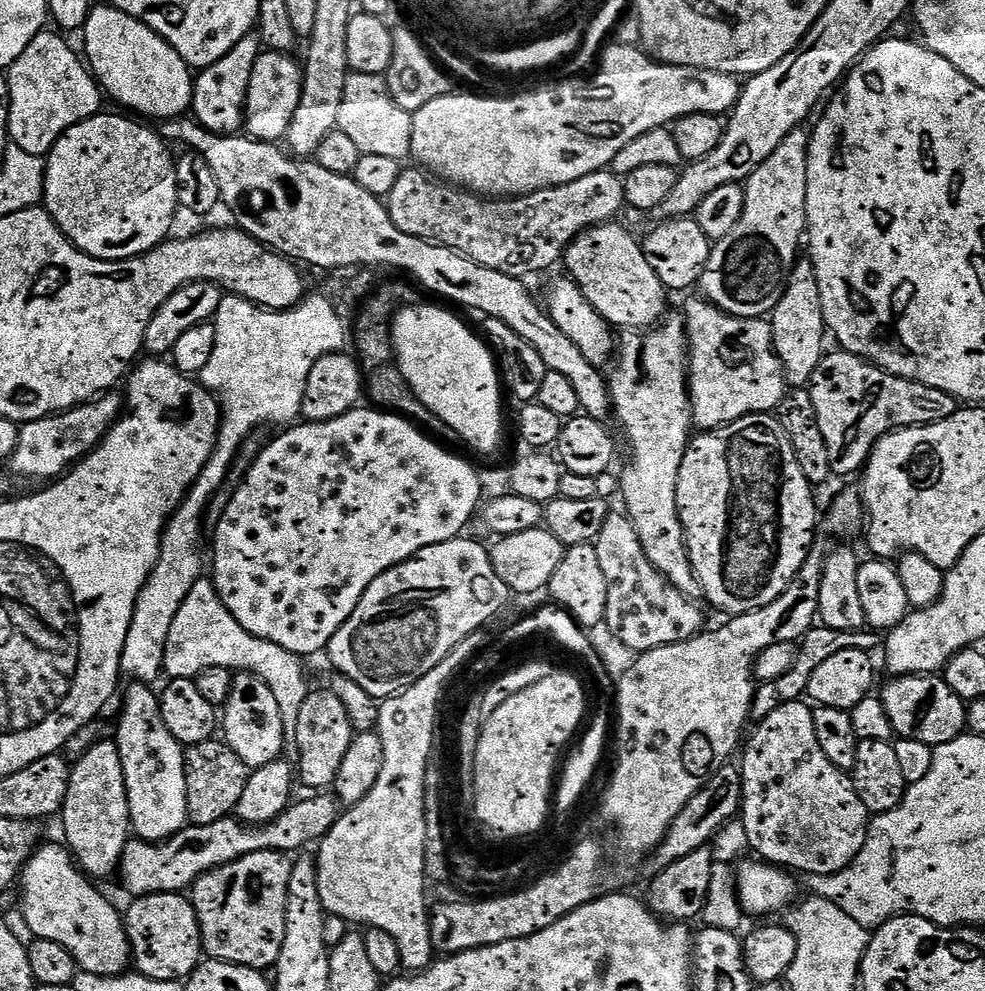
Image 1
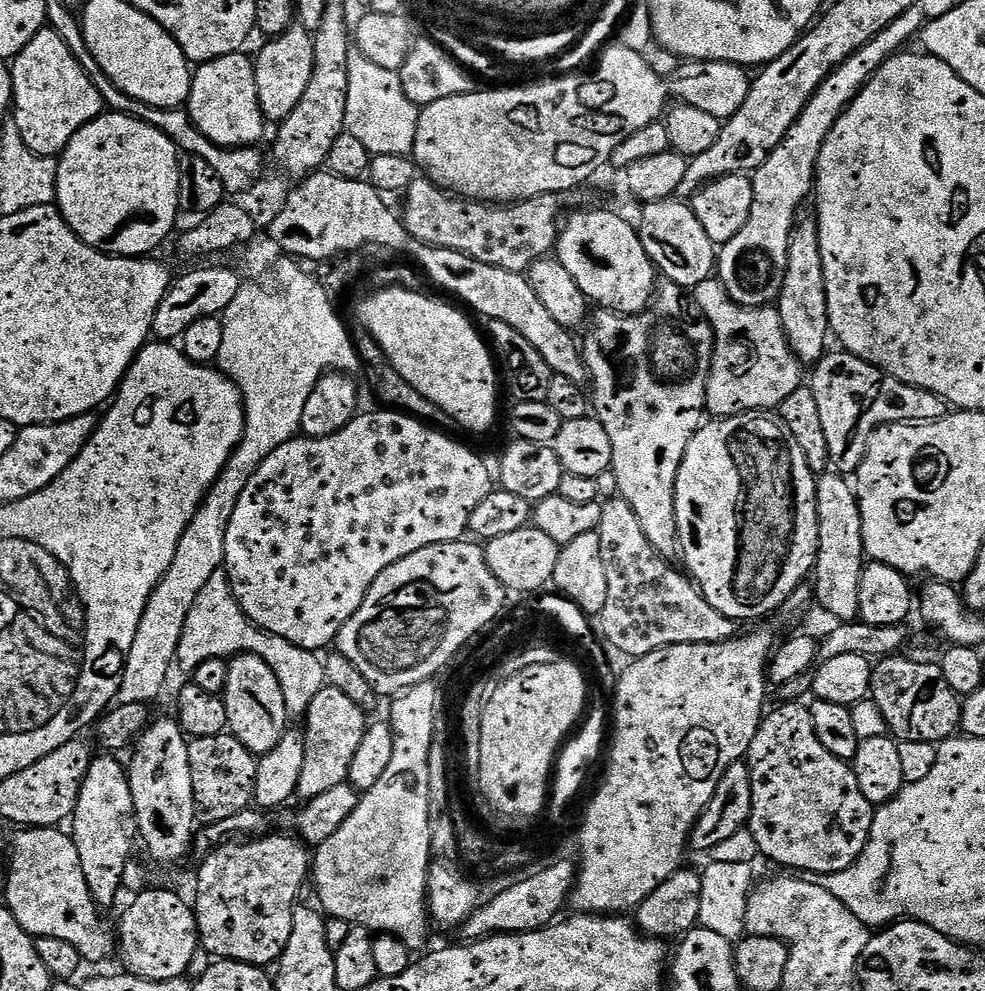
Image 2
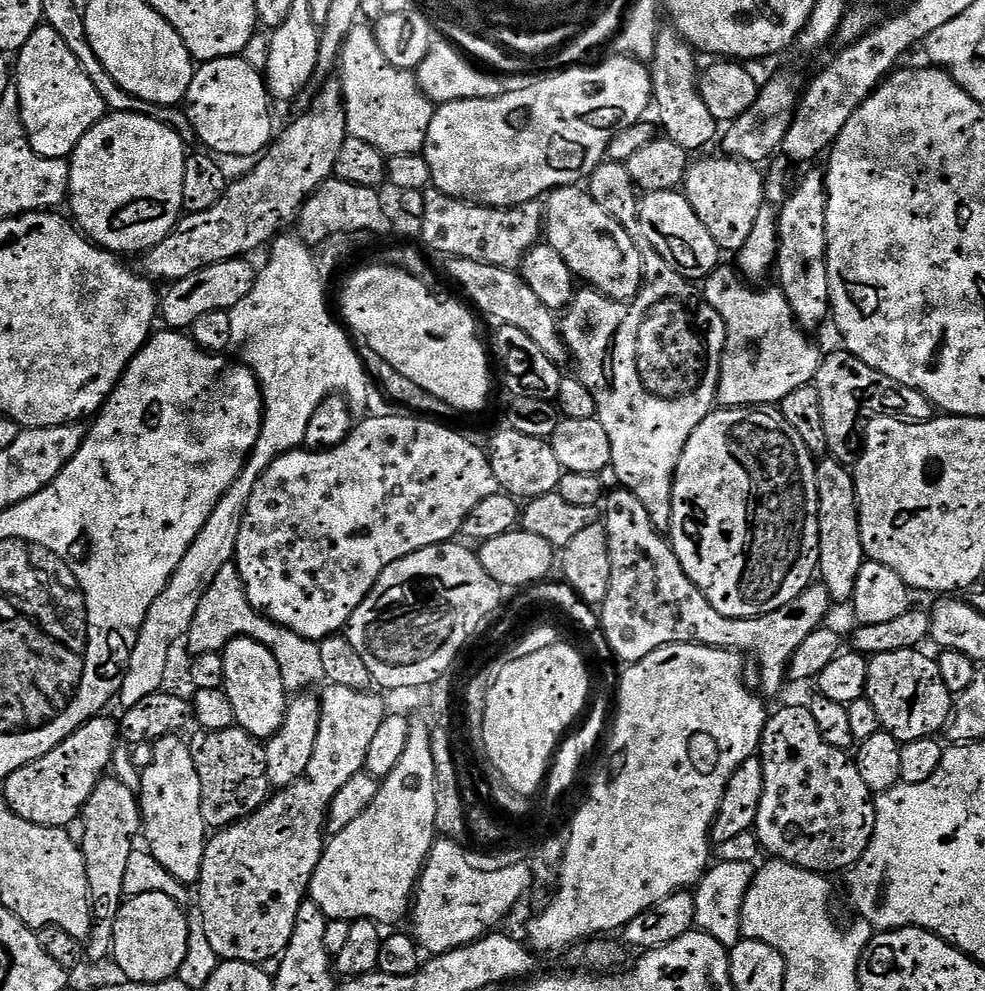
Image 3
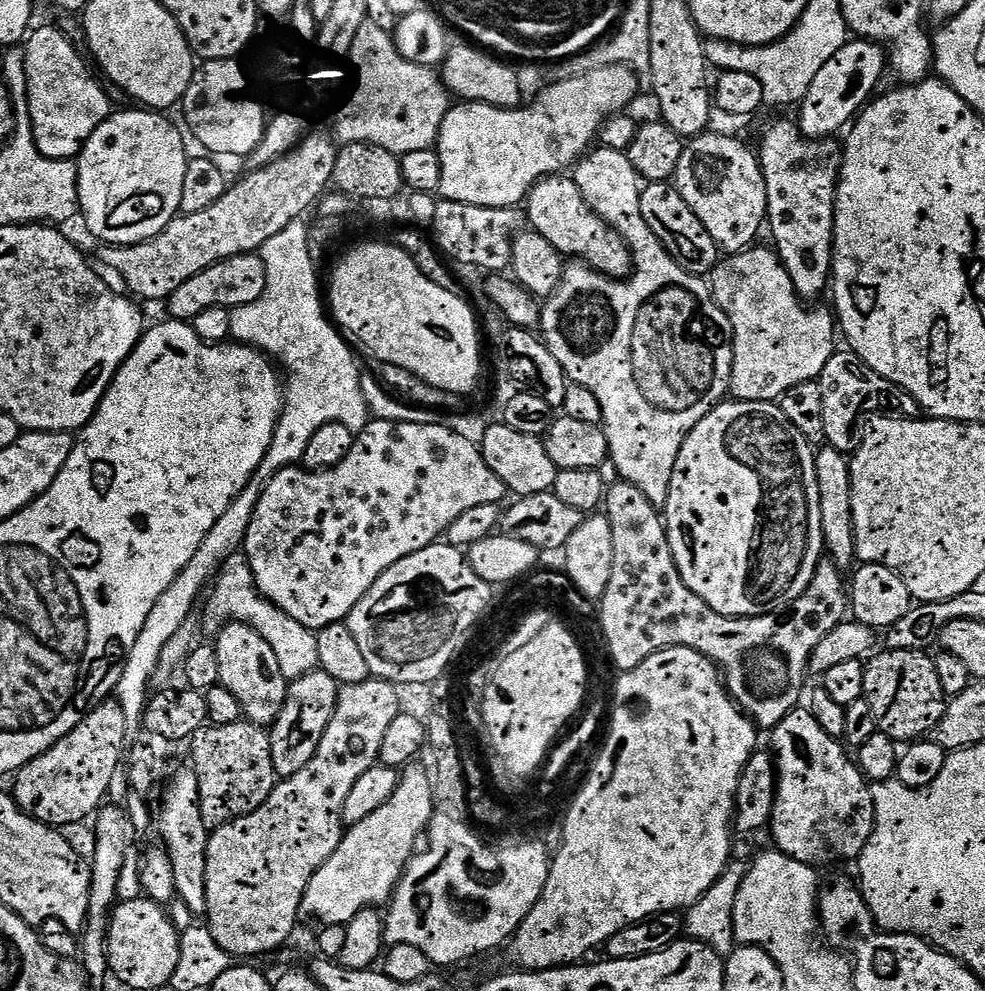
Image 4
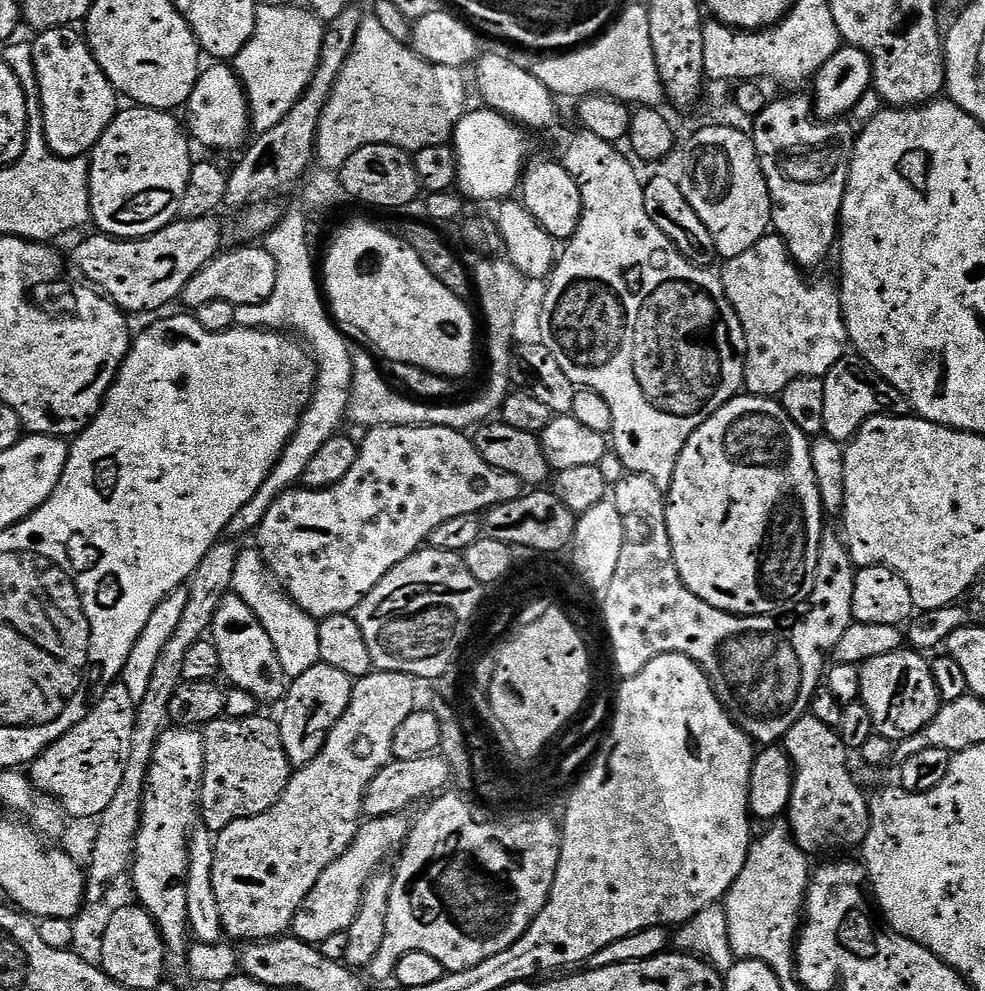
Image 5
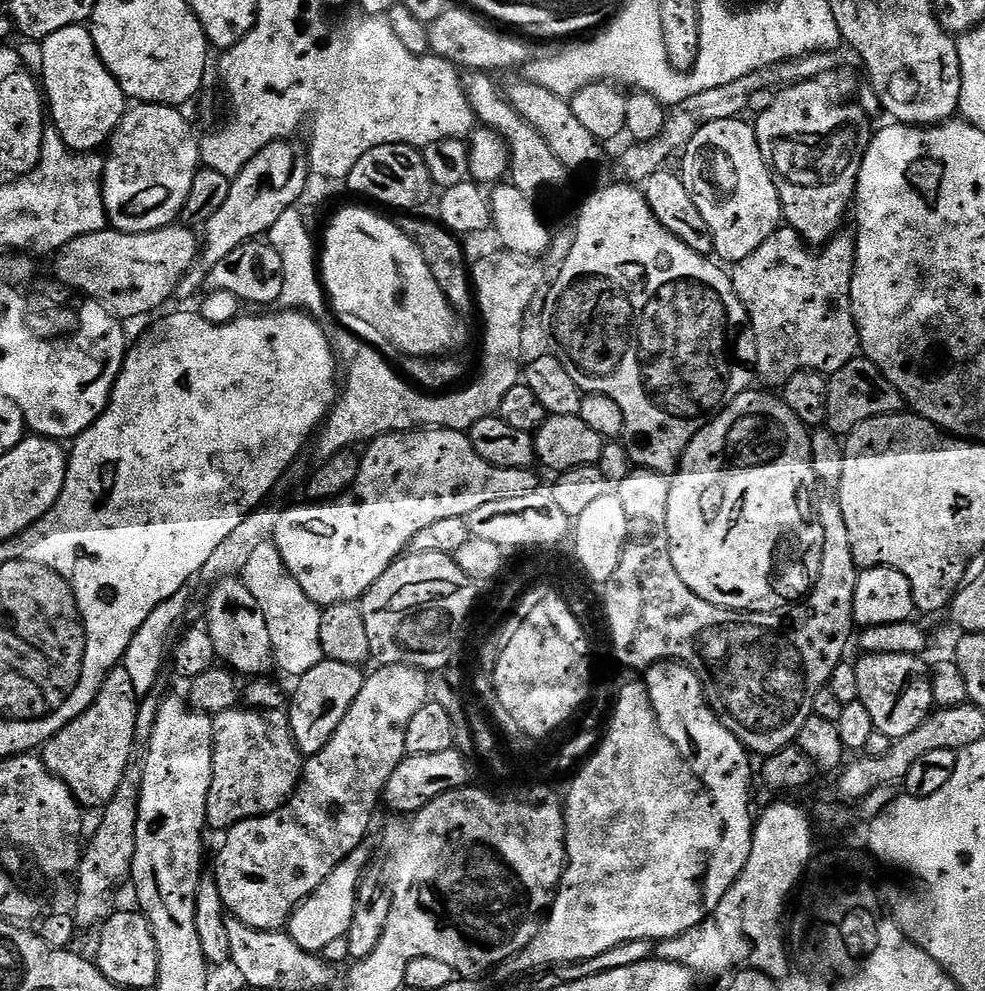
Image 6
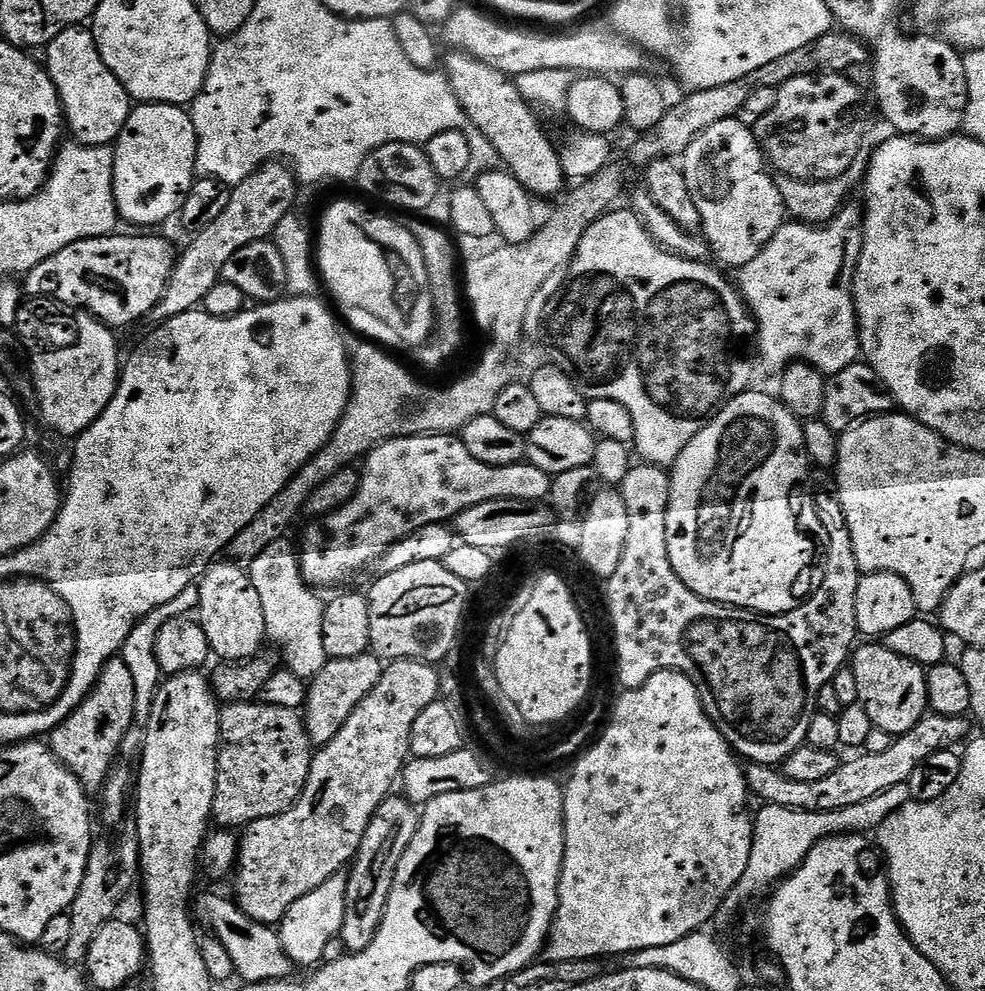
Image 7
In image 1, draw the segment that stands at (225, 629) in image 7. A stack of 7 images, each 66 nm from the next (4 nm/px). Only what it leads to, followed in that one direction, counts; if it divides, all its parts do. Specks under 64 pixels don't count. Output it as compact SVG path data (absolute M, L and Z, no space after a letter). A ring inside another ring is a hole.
M240 674L233 679L232 693L227 704L222 708L222 736L234 752L242 758L242 762L248 764L249 769L255 770L281 759L283 752L280 751L286 747L282 710L278 706L278 698L274 698L274 690L270 690L270 686L262 677L253 674Z

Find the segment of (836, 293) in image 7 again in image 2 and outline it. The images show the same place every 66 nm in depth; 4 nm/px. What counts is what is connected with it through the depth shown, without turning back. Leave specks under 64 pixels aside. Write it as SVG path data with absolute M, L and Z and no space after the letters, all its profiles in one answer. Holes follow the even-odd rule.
M710 278L694 289L694 304L699 315L712 323L716 339L704 403L705 409L713 417L779 409L789 394L802 387L800 359L786 338L782 318L775 307L742 306L730 298L716 278Z

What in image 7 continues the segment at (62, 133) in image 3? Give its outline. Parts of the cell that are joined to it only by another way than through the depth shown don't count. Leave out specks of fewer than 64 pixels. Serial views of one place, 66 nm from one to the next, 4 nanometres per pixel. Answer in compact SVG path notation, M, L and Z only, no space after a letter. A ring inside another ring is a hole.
M84 26L62 30L58 38L48 43L47 52L46 67L60 95L71 139L86 146L115 145L122 134L122 126L126 126L126 118L130 118L134 101L110 66L102 62L102 54L98 54L91 31Z

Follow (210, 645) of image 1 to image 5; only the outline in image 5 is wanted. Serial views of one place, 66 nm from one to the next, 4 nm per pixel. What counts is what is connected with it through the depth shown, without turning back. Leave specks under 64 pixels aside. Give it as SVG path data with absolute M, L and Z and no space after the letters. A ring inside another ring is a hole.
M240 548L238 562L234 562L231 591L238 598L242 598L246 606L250 606L258 622L262 622L266 634L270 634L270 642L274 642L274 650L282 662L285 676L301 676L306 674L306 670L310 670L310 666L320 663L317 617L306 614L289 598L287 592L277 587L259 548Z

